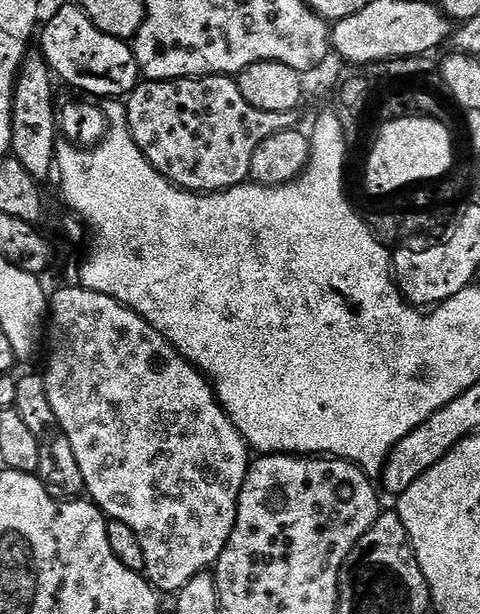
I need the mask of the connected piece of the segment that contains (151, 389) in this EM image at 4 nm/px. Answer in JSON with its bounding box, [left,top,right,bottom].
[42,287,250,595]

